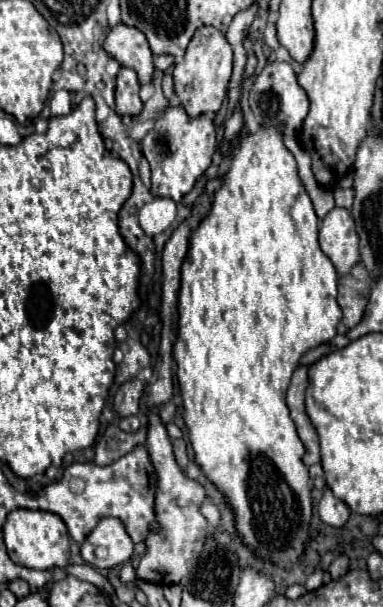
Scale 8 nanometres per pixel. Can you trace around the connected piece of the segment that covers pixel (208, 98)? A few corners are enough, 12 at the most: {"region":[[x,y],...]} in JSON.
{"region":[[199,27],[175,65],[187,115],[217,113],[233,49],[215,27]]}

